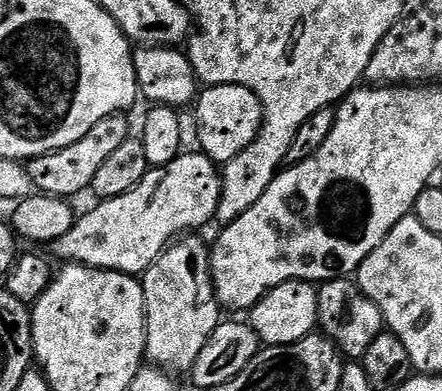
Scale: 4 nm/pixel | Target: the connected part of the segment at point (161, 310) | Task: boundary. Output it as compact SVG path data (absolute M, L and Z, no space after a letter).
M200 236L173 242L142 275L144 318L148 321L146 358L153 367L170 372L191 371L198 352L206 348L206 340L222 321L222 307L212 283L210 246L196 237Z

